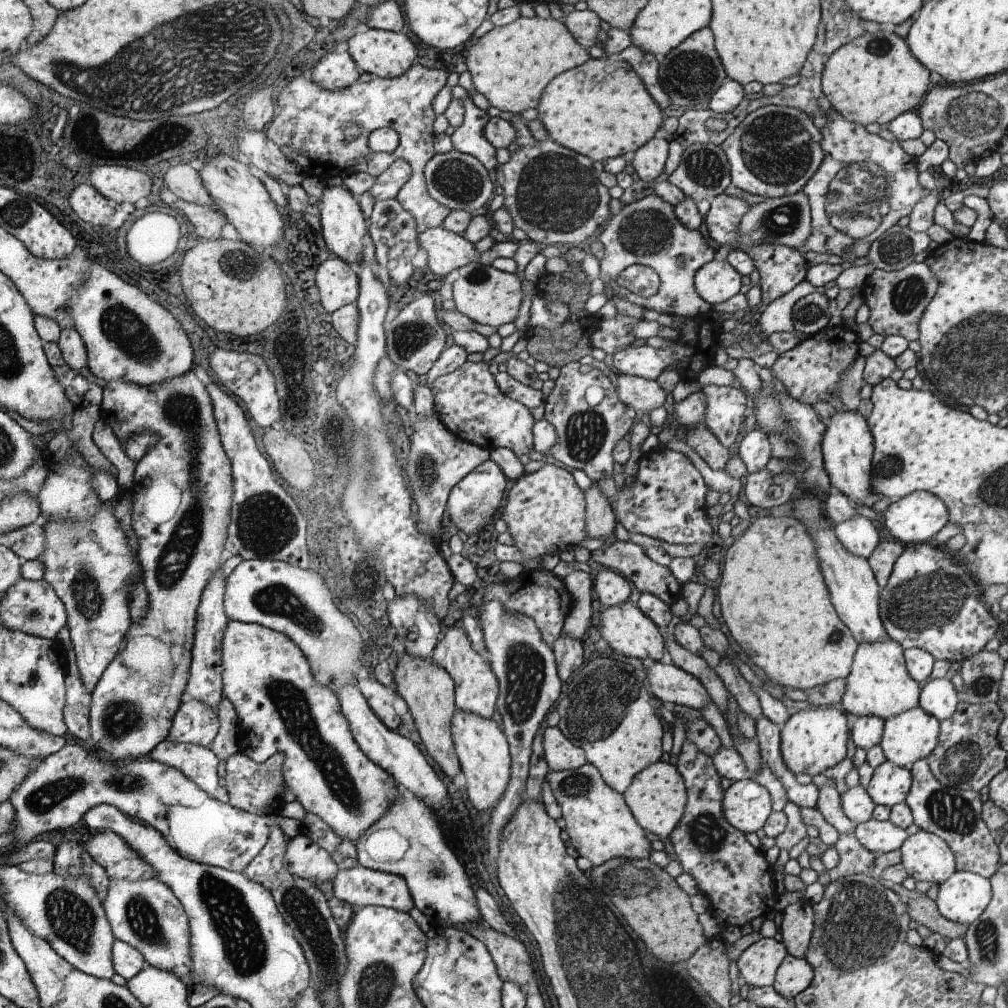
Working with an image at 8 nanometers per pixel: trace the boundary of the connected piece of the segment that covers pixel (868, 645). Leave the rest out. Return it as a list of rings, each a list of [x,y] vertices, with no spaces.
[[[889,636],[883,641],[865,642],[857,646],[840,704],[845,713],[850,712],[857,717],[876,715],[886,720],[919,706],[922,685],[910,676],[903,651],[898,642]]]

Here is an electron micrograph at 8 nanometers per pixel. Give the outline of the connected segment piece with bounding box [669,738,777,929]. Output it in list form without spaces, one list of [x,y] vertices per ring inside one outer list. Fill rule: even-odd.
[[[688,738],[684,739],[678,756],[676,767],[688,791],[688,807],[680,824],[669,836],[676,858],[683,872],[696,880],[700,892],[710,901],[710,908],[714,908],[718,922],[726,922],[726,929],[734,926],[742,928],[756,916],[764,915],[768,906],[771,906],[768,896],[777,898],[775,890],[772,890],[768,862],[744,838],[742,831],[722,814],[722,786],[720,775],[713,765],[713,757]]]

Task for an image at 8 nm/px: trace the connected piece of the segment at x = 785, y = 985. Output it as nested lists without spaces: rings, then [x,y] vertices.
[[[788,955],[777,970],[773,987],[785,999],[795,998],[811,985],[814,978],[815,972],[805,957]]]

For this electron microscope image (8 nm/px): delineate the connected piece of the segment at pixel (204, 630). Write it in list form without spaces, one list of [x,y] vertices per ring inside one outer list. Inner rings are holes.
[[[218,568],[209,578],[209,584],[202,593],[197,622],[197,642],[193,648],[193,676],[190,677],[188,689],[185,690],[188,700],[198,699],[215,711],[218,711],[220,701],[224,697],[224,647],[221,642],[230,621],[225,610],[225,586],[226,579],[222,569]]]

